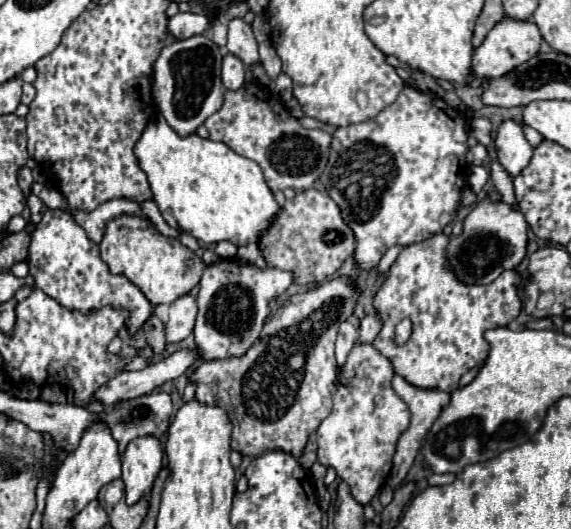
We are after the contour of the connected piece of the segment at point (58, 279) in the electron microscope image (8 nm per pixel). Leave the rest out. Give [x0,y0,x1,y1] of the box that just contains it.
[29,209,155,335]

